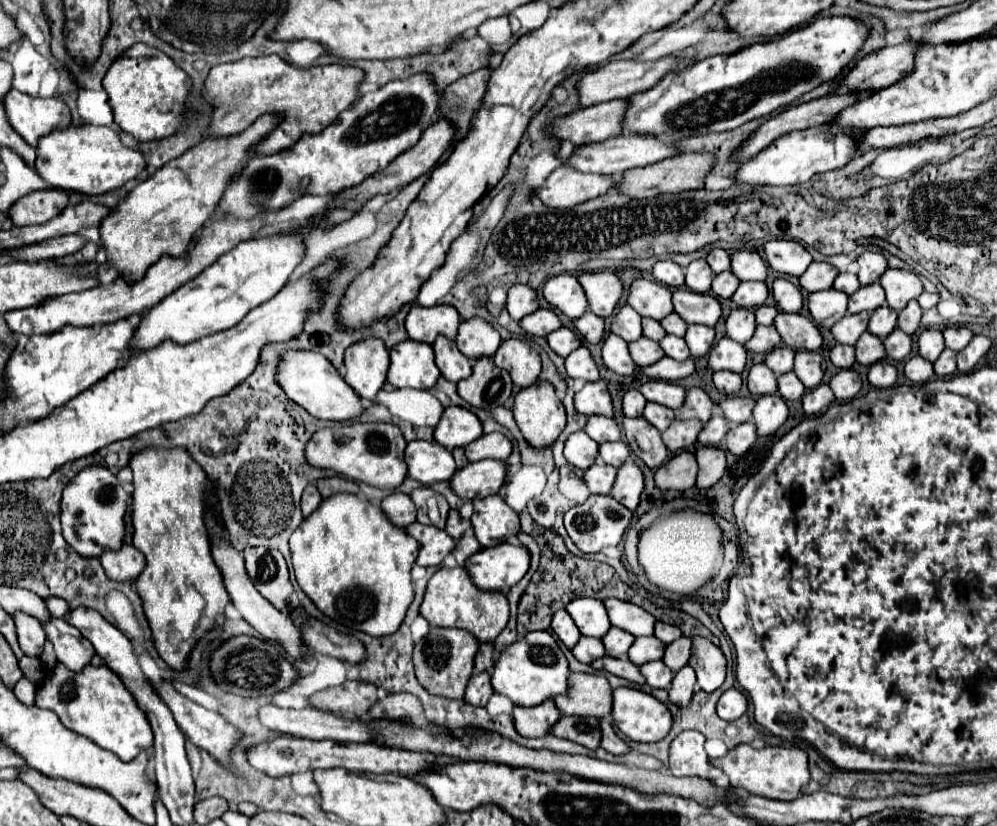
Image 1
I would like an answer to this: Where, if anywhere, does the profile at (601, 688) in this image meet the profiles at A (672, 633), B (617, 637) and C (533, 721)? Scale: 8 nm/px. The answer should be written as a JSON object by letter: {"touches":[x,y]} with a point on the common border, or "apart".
{"A":"apart","B":"apart","C":{"touches":[557,706]}}

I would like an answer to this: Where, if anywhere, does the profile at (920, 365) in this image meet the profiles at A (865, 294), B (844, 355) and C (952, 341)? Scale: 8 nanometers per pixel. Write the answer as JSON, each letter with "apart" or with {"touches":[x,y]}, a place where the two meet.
{"A":"apart","B":"apart","C":"apart"}

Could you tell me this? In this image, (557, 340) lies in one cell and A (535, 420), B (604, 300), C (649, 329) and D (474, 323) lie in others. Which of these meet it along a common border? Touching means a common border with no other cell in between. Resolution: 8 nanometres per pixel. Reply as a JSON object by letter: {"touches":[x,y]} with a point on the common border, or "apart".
{"A":"apart","B":"apart","C":"apart","D":"apart"}

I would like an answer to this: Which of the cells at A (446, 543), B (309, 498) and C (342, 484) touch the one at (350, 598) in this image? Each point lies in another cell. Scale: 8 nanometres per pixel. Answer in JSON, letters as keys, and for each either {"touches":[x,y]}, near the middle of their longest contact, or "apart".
{"A":{"touches":[416,542]},"B":{"touches":[314,510]},"C":{"touches":[341,492]}}

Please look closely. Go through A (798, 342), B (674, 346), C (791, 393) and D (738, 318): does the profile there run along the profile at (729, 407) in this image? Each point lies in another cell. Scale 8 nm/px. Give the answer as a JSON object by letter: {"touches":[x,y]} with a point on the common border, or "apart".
{"A":"apart","B":"apart","C":"apart","D":"apart"}

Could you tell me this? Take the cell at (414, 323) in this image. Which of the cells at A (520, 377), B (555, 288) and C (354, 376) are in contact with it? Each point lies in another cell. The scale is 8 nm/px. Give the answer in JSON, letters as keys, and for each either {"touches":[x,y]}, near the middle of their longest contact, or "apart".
{"A":"apart","B":"apart","C":"apart"}

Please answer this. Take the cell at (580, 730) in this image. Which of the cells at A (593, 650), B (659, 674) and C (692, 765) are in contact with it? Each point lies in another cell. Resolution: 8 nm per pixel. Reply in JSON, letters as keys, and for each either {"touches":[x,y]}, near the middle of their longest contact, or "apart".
{"A":"apart","B":"apart","C":"apart"}

